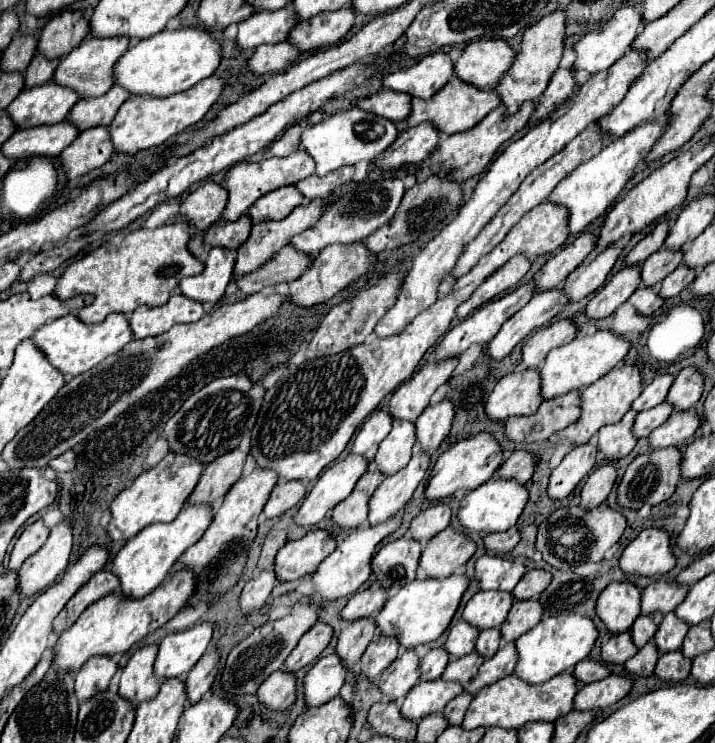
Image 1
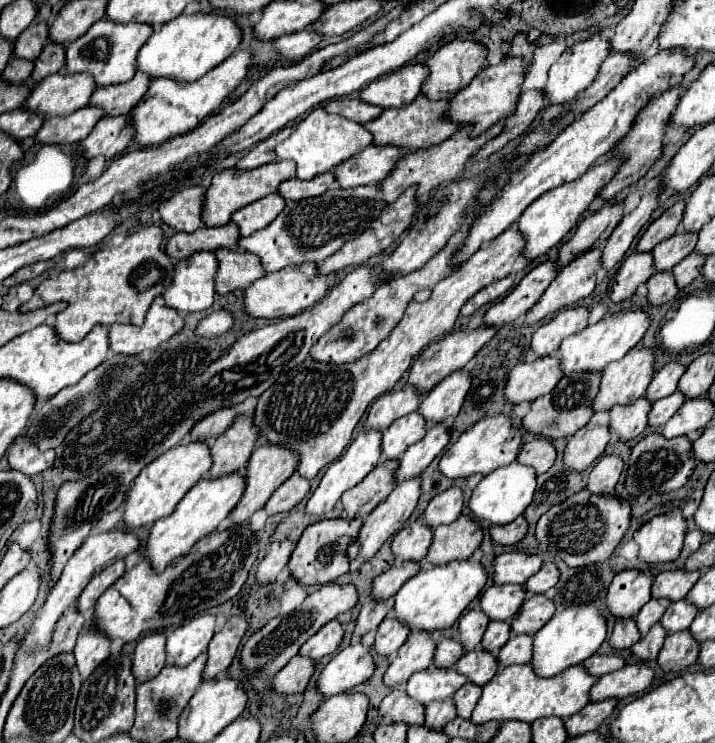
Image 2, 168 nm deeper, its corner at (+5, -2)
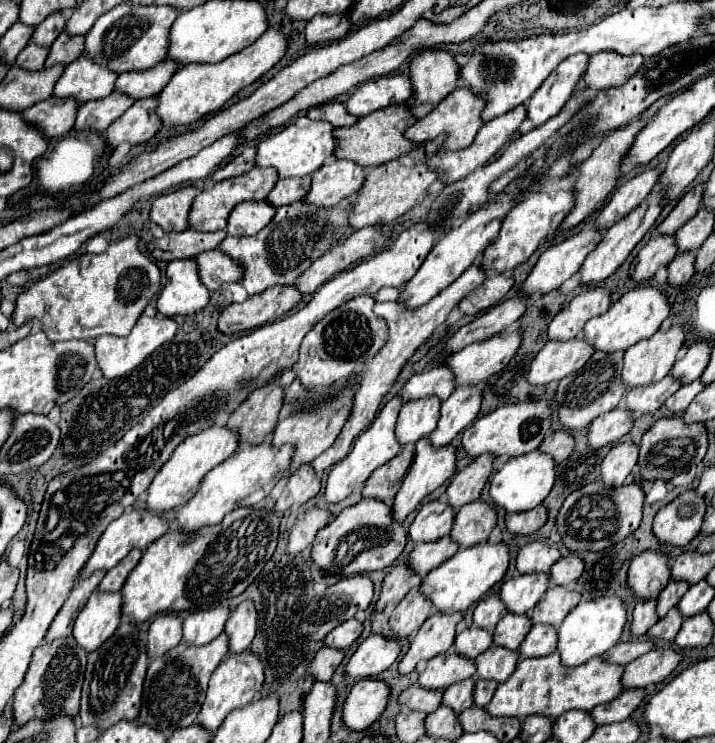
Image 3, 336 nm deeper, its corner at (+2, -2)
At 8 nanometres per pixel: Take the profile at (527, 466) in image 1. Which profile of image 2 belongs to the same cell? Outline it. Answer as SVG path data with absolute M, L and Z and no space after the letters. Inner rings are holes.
M545 439L525 443L517 455L517 463L533 467L537 475L545 473L553 465L553 461L555 461L555 449L551 441L545 441Z

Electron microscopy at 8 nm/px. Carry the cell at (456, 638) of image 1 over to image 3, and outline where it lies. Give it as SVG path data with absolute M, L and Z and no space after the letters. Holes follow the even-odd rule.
M490 593L474 609L474 627L482 627L486 631L492 631L496 627L496 623L498 623L498 617L502 619L506 613L508 613L508 609L502 603L500 595Z

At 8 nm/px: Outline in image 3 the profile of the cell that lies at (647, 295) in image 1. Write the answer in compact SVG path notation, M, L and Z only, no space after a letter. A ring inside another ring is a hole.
M690 251L678 253L672 259L672 263L668 265L668 283L670 285L686 285L690 281L690 277L696 273L694 263L696 263L694 253L690 253Z

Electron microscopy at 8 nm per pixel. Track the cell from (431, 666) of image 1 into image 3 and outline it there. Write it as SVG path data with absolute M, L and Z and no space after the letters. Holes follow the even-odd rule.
M470 627L456 635L454 649L456 649L456 653L460 653L468 659L476 659L482 651L486 651L492 645L492 641L494 641L494 635L490 631Z

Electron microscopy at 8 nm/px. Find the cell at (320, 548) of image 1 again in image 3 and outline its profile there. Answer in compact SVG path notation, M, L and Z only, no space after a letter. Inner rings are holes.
M362 499L360 503L346 507L334 521L318 531L314 541L312 559L326 569L328 575L350 577L356 573L380 571L394 565L406 547L404 525L392 517L392 505L378 499Z

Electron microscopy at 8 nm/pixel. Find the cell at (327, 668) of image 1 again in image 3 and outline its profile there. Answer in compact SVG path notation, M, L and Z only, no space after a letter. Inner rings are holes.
M370 635L352 655L346 673L356 679L376 677L386 671L398 659L398 655L400 643L396 639L388 639L384 635Z

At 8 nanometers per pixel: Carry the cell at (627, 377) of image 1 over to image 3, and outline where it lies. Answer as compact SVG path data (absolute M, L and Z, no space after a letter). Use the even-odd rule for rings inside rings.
M672 325L668 331L658 331L654 337L630 347L624 357L622 379L626 379L630 387L664 379L676 361L684 335L684 325Z

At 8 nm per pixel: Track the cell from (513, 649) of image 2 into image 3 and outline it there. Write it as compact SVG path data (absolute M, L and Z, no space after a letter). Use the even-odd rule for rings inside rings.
M534 625L530 629L530 633L526 635L518 653L520 653L522 659L526 659L526 657L544 657L544 655L550 655L552 651L556 651L556 643L558 643L556 627Z

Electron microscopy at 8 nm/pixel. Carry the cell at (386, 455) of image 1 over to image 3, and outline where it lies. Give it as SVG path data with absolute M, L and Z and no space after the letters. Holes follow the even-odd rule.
M436 395L424 399L412 399L402 405L396 435L402 445L416 443L418 439L430 435L440 419L440 401Z

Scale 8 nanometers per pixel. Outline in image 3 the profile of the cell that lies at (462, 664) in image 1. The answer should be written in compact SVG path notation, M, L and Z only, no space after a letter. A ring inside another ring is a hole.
M492 645L488 651L484 651L476 659L478 677L496 679L496 681L502 683L516 671L516 663L518 663L518 653L516 651Z

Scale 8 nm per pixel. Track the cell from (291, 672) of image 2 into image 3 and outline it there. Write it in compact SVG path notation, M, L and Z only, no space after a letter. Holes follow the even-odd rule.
M322 647L318 651L318 657L314 657L312 665L310 665L310 671L314 675L314 679L326 679L330 681L336 667L342 663L344 659L344 649L334 649L334 647Z

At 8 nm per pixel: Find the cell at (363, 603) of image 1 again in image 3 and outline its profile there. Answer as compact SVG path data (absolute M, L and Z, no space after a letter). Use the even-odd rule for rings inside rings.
M448 535L430 543L418 543L414 547L414 551L410 553L410 567L418 573L418 575L426 575L428 571L432 571L434 567L438 567L442 561L450 559L456 551L460 549L460 545L456 541L452 541Z

